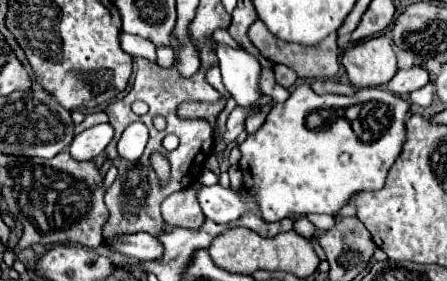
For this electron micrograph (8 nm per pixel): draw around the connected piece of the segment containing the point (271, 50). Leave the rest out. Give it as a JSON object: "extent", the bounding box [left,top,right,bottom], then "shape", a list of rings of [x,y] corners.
{"extent":[249,19,339,79],"shape":[[[257,19],[251,27],[249,27],[249,41],[253,41],[253,45],[259,49],[259,53],[269,59],[271,63],[283,63],[287,67],[291,67],[301,79],[331,79],[337,75],[339,71],[339,47],[337,47],[337,37],[329,35],[325,41],[321,41],[321,45],[299,45],[289,43],[273,37],[273,33],[269,33],[269,29],[265,27],[265,23],[261,19]]]}

